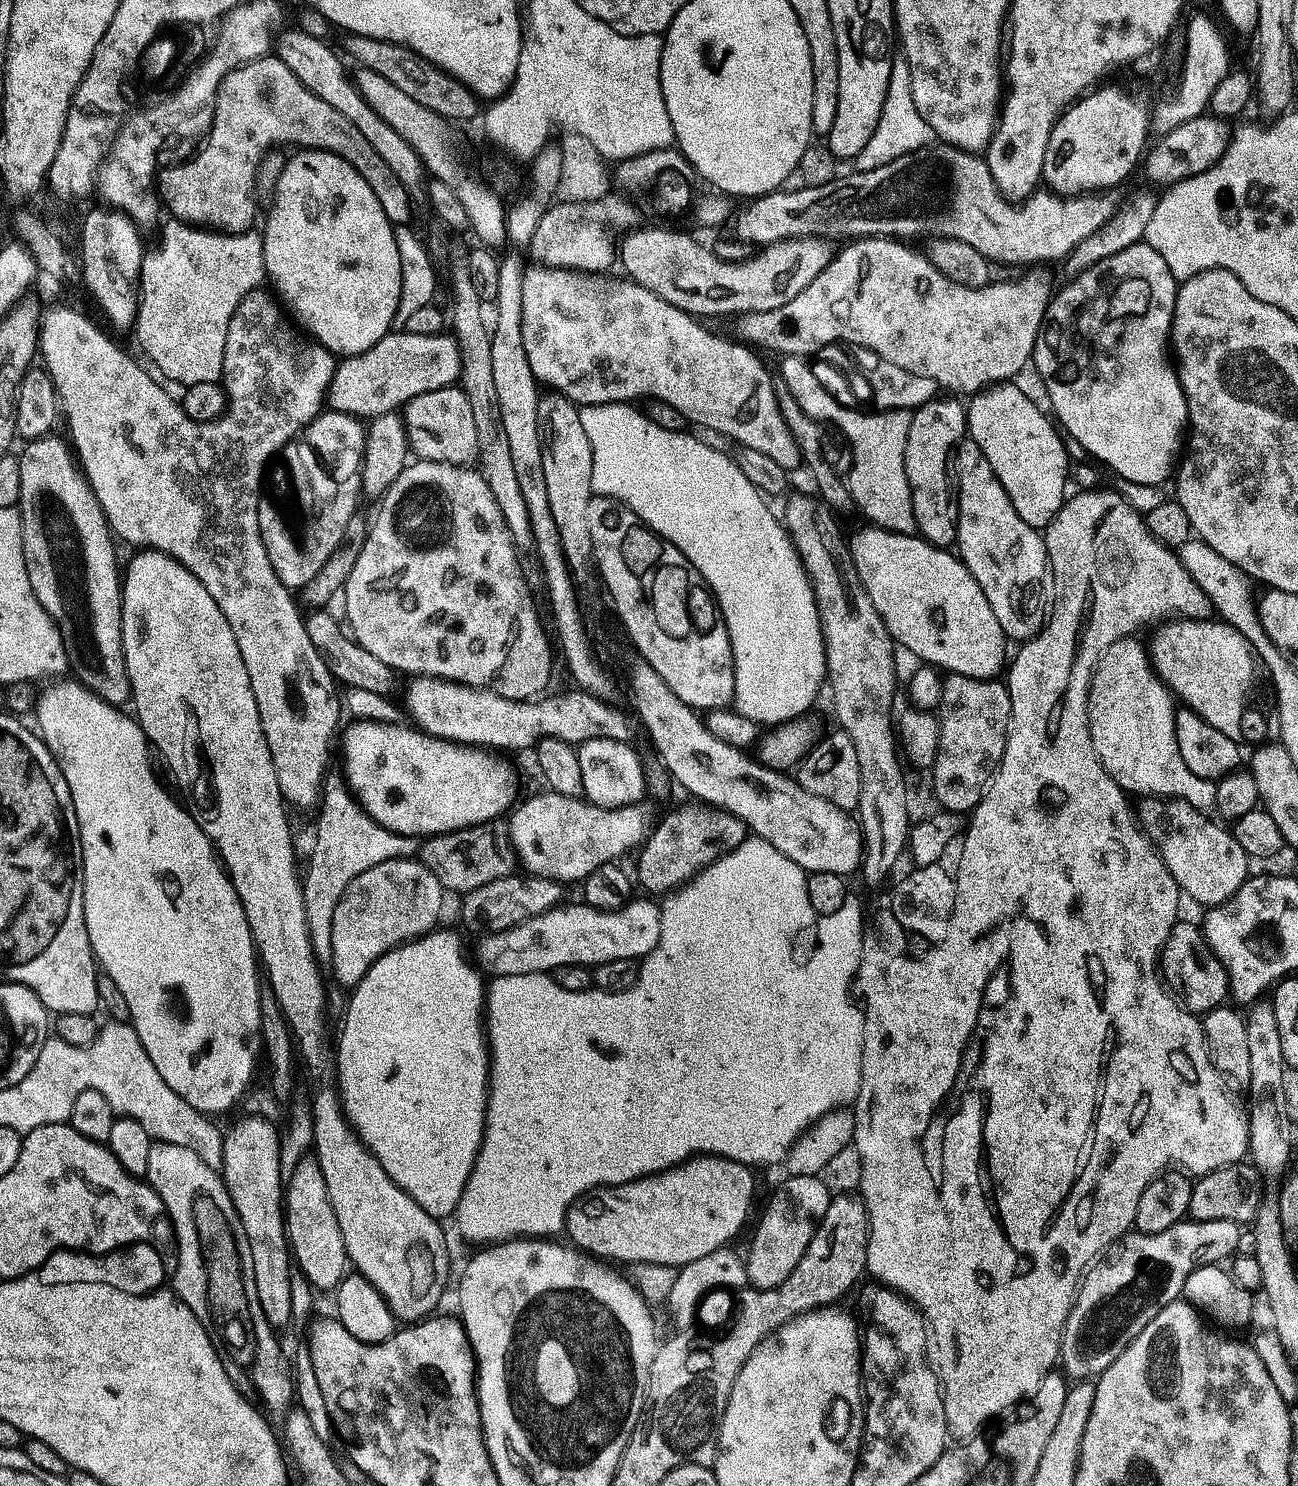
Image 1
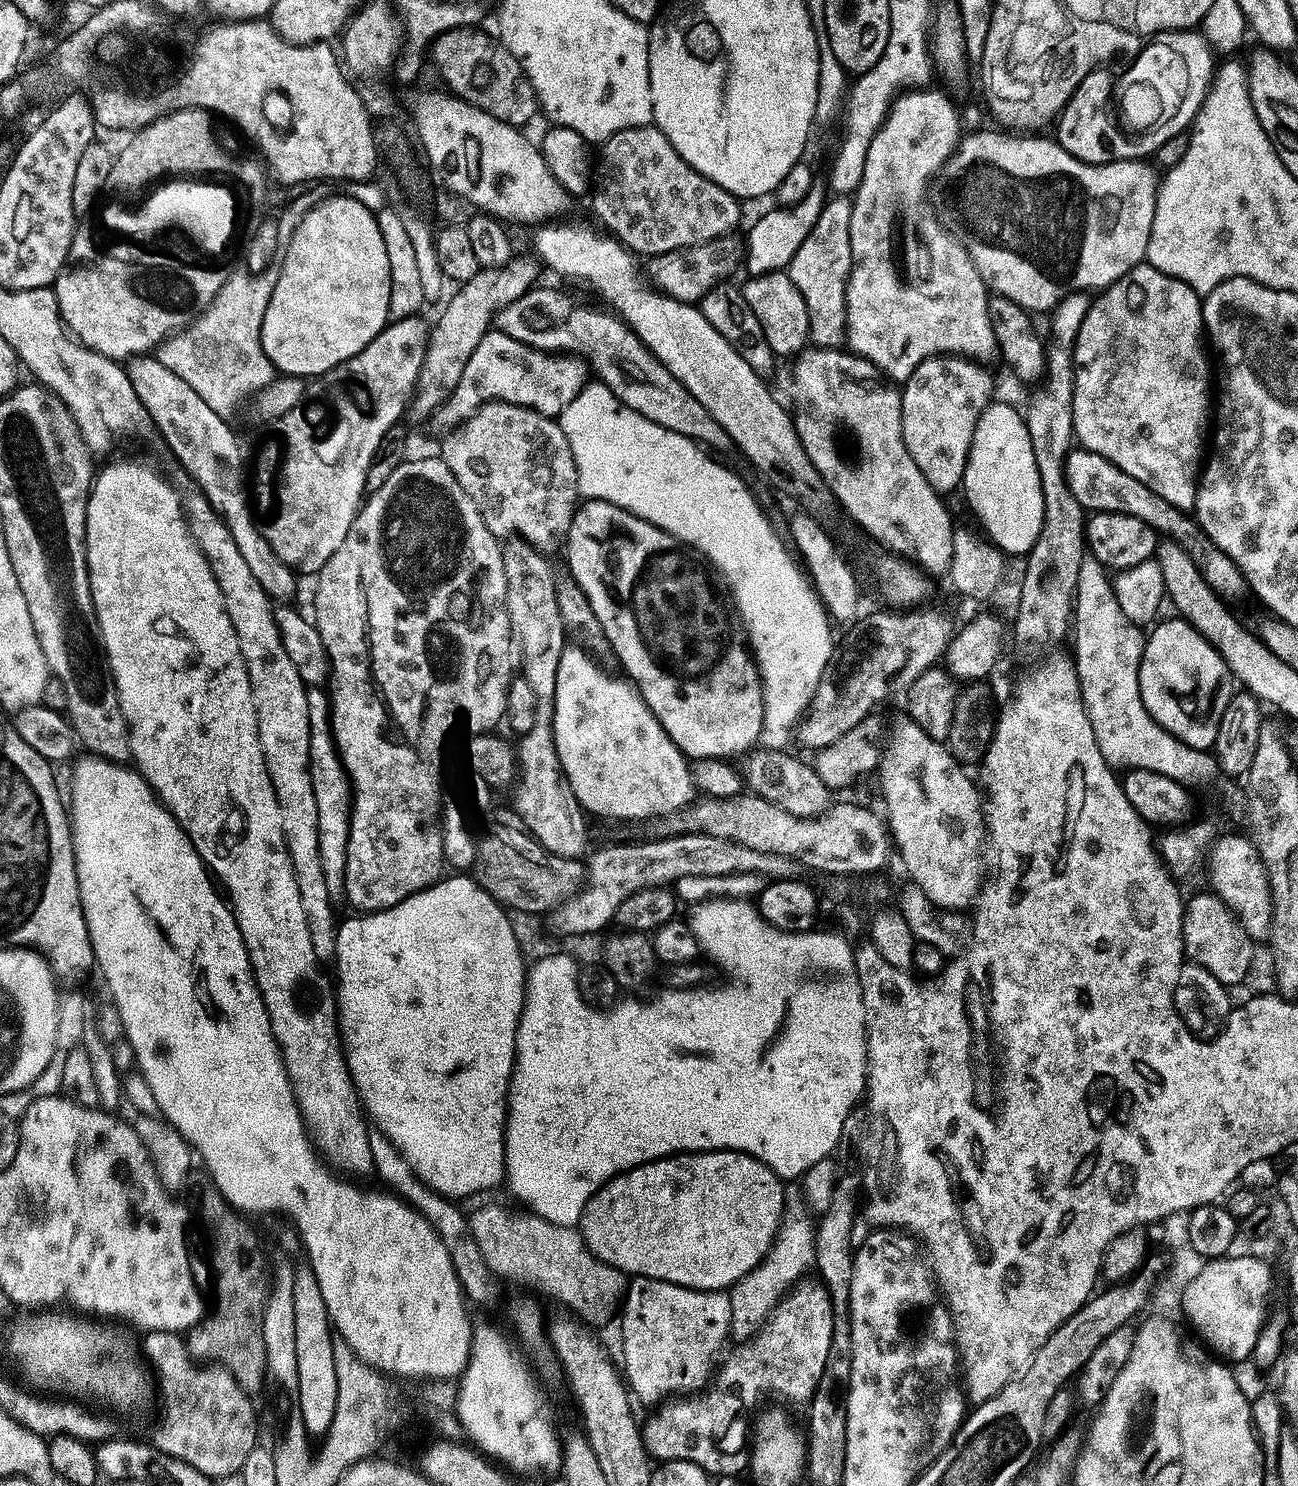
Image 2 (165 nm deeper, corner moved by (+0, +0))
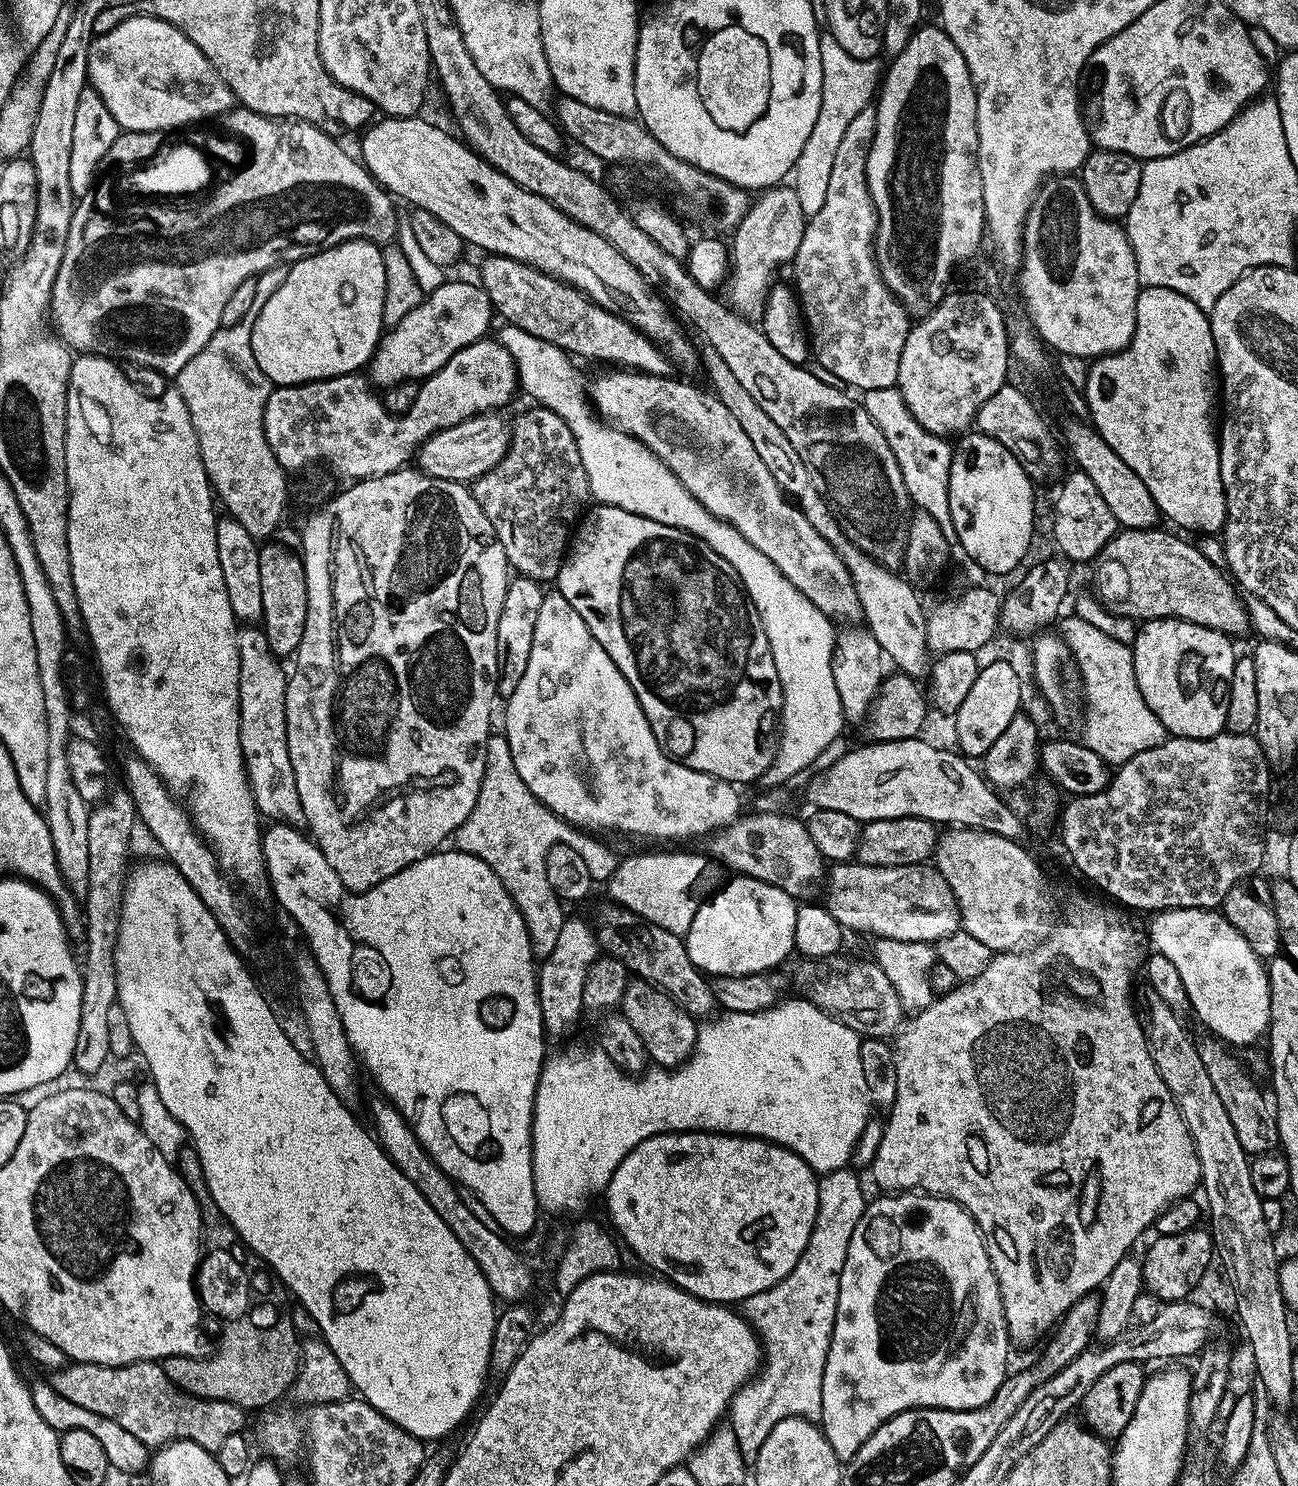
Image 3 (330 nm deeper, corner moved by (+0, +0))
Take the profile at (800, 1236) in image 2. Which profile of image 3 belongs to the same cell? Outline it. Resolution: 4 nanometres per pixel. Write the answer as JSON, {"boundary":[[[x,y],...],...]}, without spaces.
{"boundary":[[[852,1170],[831,1172],[819,1177],[818,1222],[814,1226],[810,1246],[806,1254],[802,1254],[802,1262],[794,1266],[794,1274],[790,1274],[790,1278],[778,1282],[778,1286],[762,1294],[754,1294],[754,1298],[745,1300],[742,1305],[742,1315],[756,1329],[756,1335],[760,1337],[763,1351],[766,1353],[766,1363],[762,1371],[732,1399],[730,1409],[730,1427],[737,1435],[741,1454],[749,1466],[755,1465],[762,1446],[766,1446],[766,1438],[774,1434],[774,1426],[778,1426],[778,1422],[797,1418],[813,1422],[824,1419],[822,1382],[826,1378],[826,1362],[830,1358],[830,1346],[838,1314],[842,1270],[850,1254],[850,1242],[854,1238],[854,1230],[858,1230],[858,1222],[862,1222],[864,1211],[870,1203],[869,1197],[864,1197],[864,1184],[859,1178],[861,1177]]]}

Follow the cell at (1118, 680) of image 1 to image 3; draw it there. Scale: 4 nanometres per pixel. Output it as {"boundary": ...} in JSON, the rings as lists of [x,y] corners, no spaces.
{"boundary":[[[1069,616],[1058,632],[1068,643],[1076,667],[1080,670],[1082,700],[1086,705],[1082,716],[1083,745],[1098,754],[1109,766],[1121,766],[1144,751],[1162,746],[1170,734],[1162,726],[1158,714],[1146,706],[1142,690],[1138,690],[1132,648],[1110,638],[1109,634],[1083,621],[1080,616]]]}

